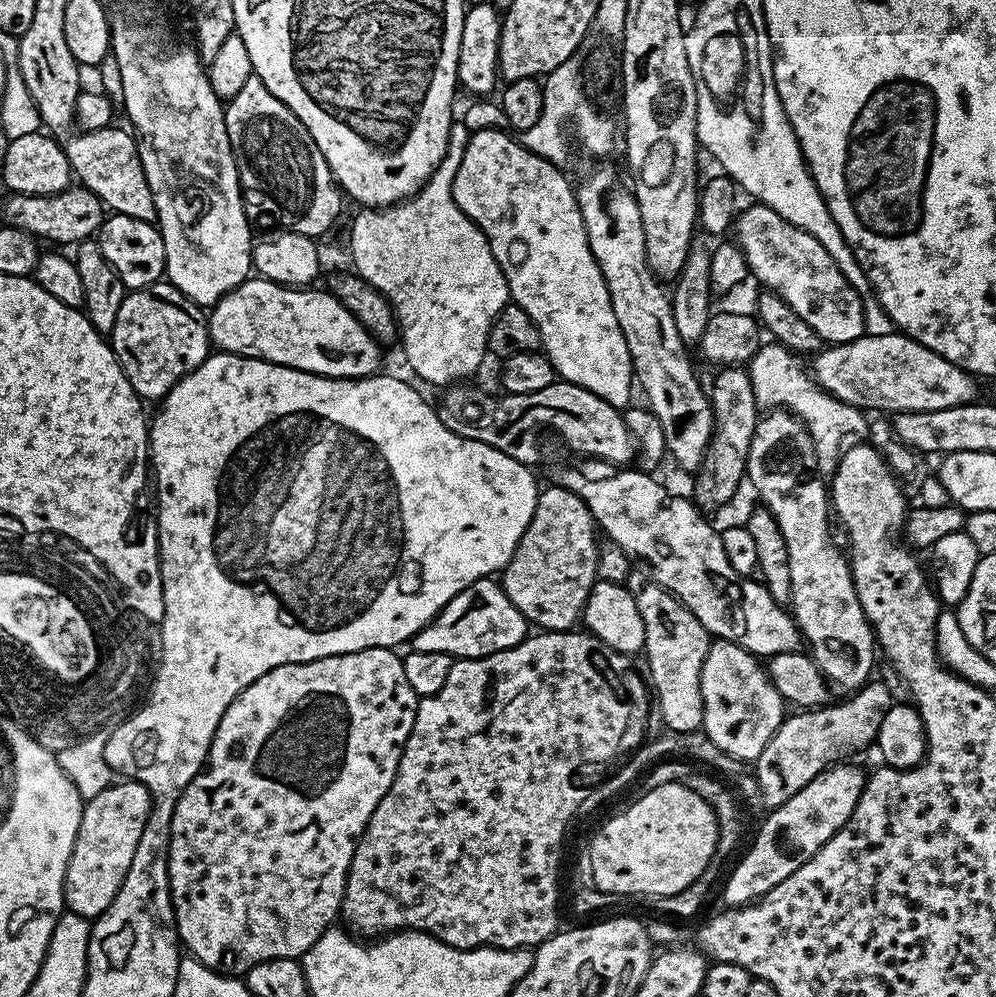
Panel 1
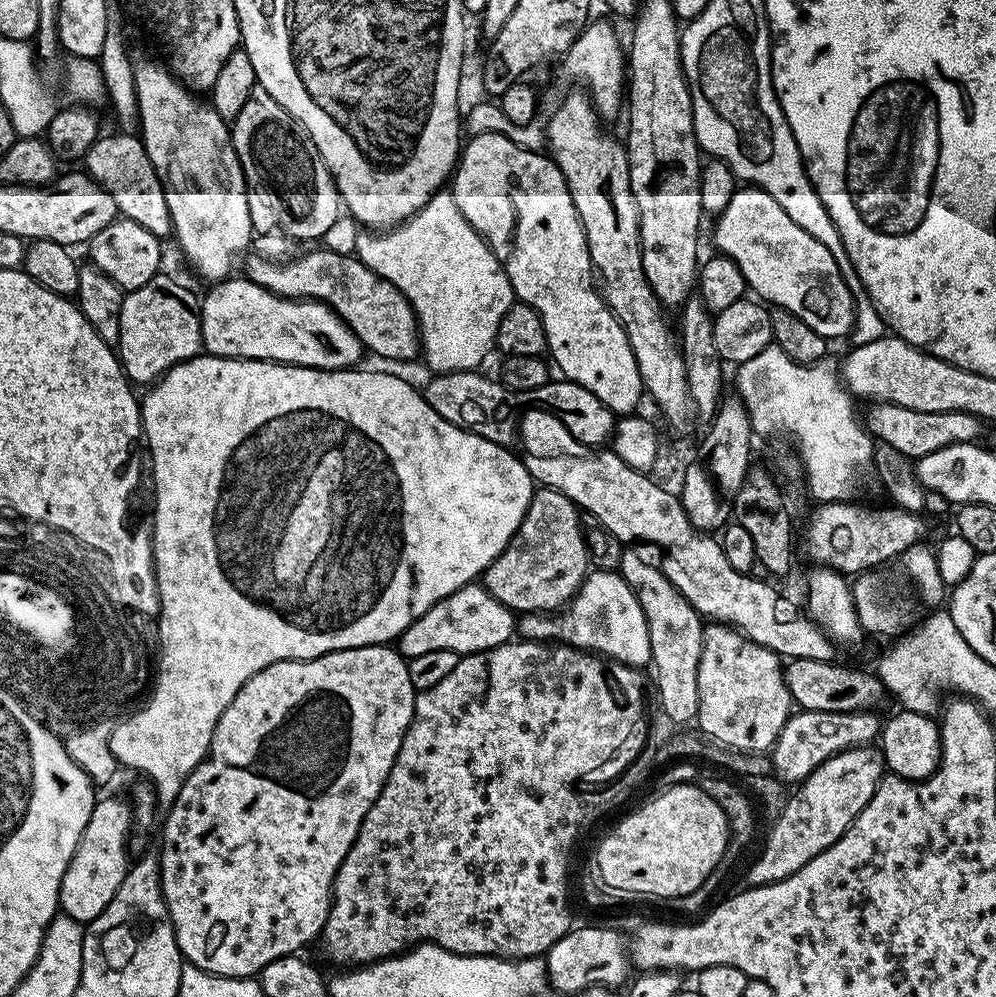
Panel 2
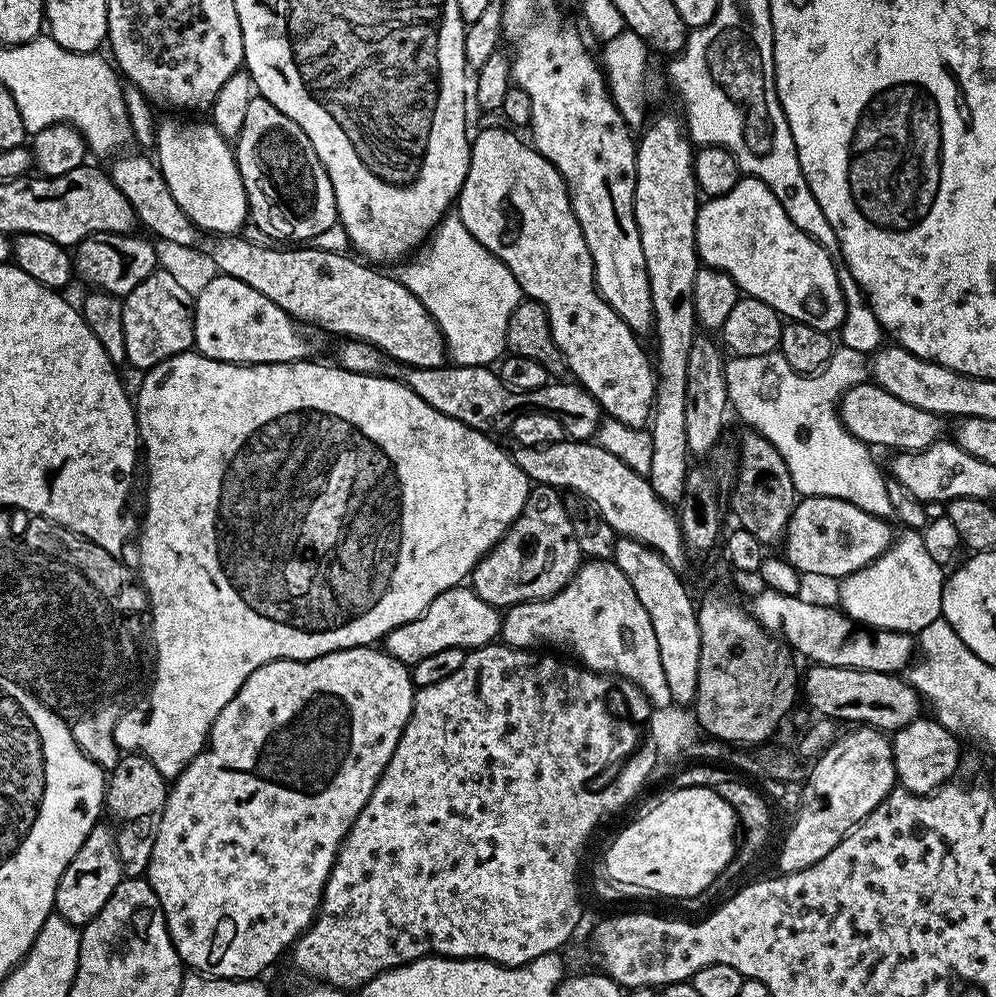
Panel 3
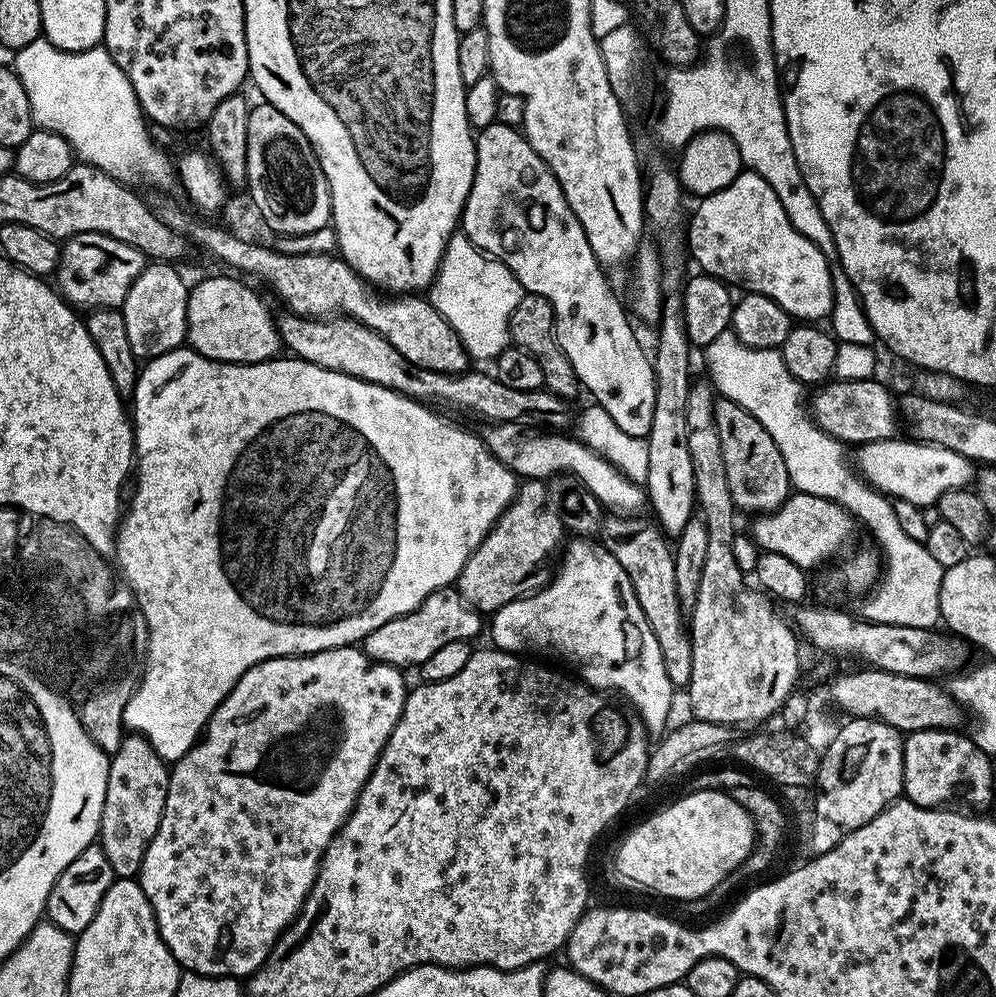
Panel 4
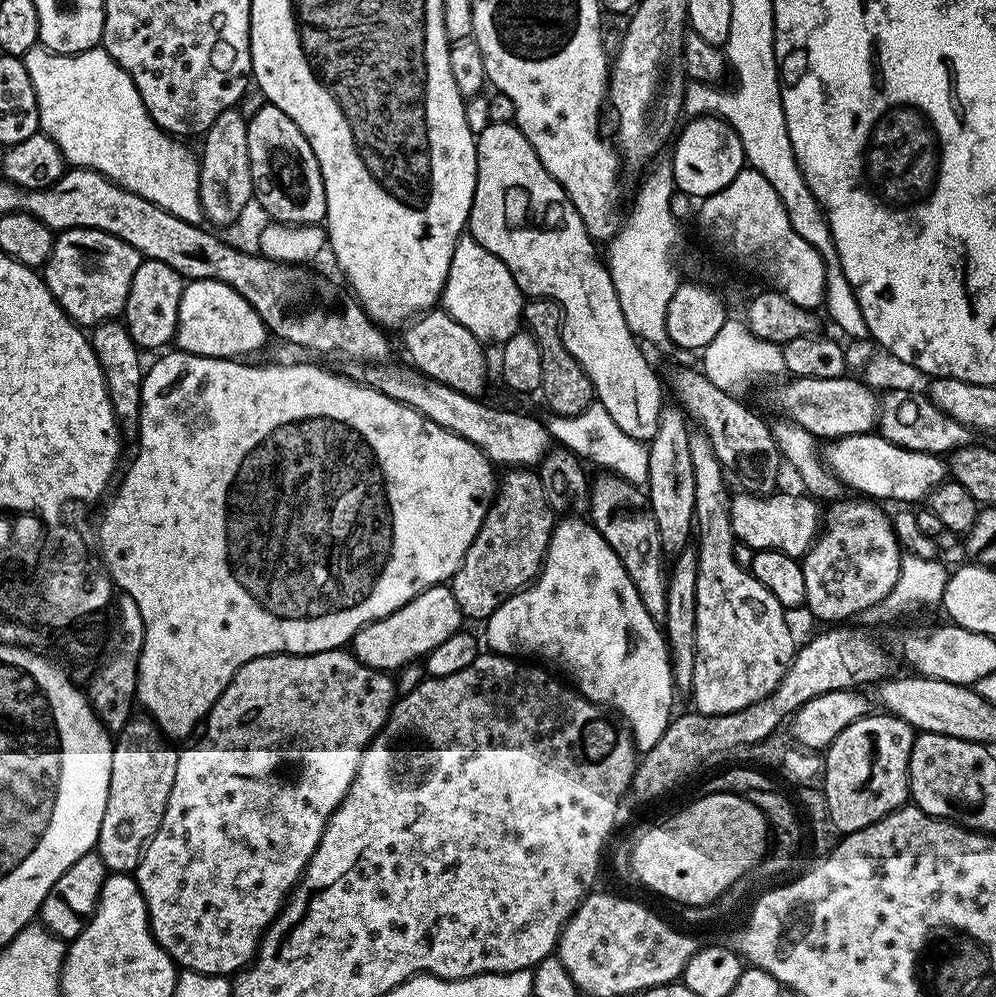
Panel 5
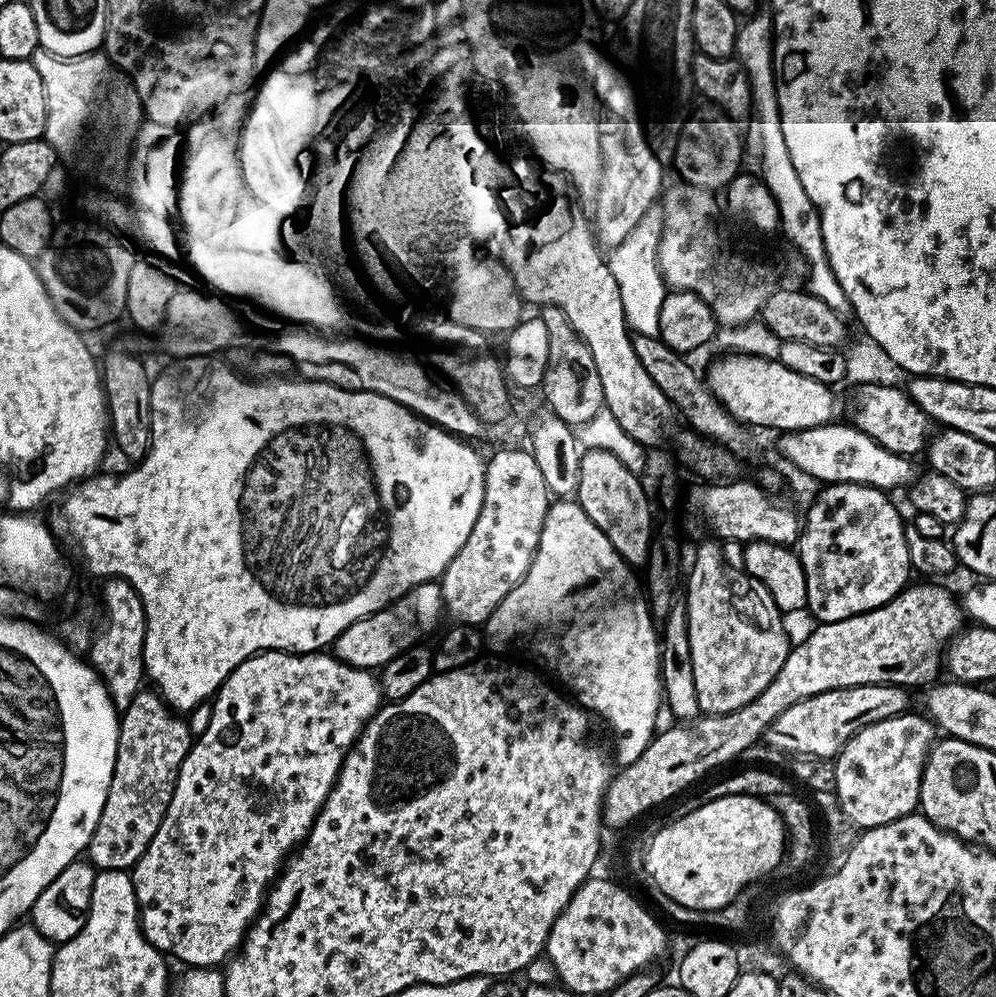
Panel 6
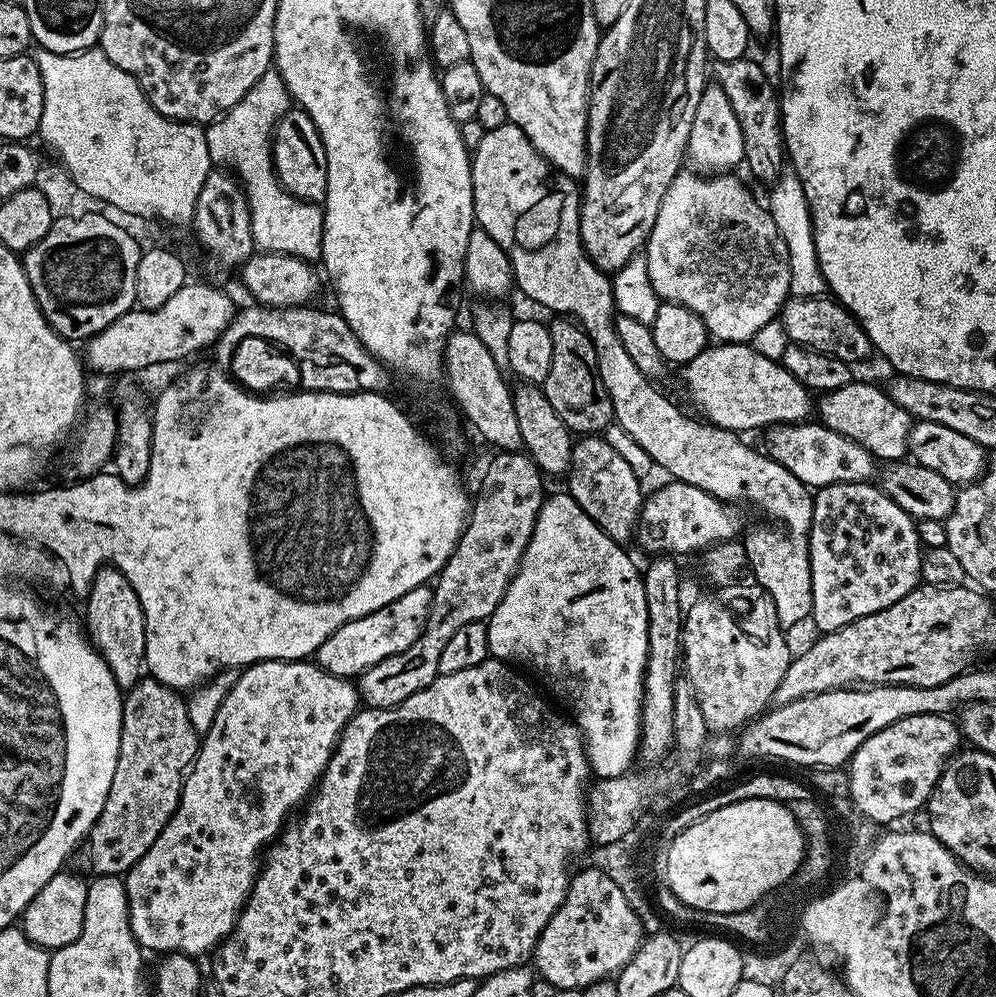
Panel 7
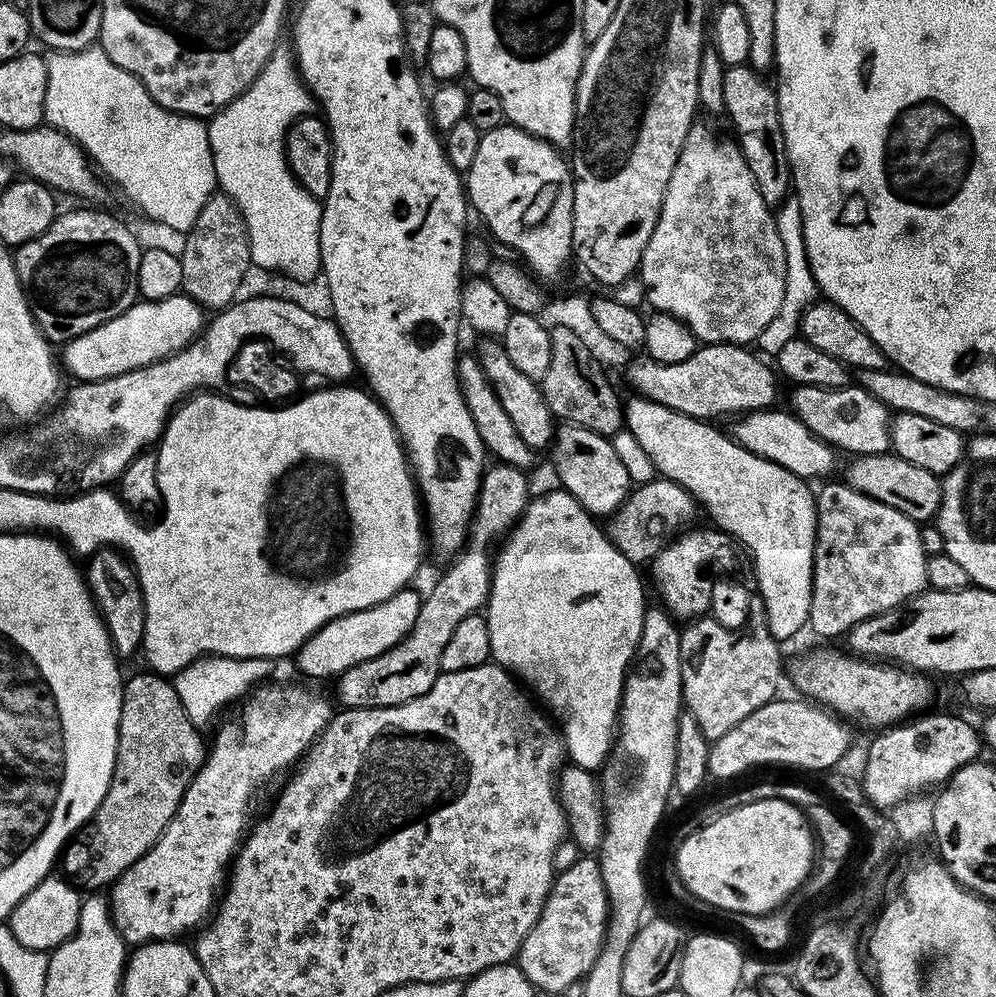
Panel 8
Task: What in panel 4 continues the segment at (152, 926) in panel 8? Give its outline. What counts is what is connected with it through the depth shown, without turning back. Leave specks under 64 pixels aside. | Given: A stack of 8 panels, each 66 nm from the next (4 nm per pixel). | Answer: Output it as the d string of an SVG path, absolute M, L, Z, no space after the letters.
M356 646L331 648L311 656L275 656L273 660L263 660L238 678L234 690L230 690L228 697L217 706L196 747L171 765L162 822L142 858L138 879L154 910L162 942L166 942L181 969L197 972L199 976L247 978L266 962L278 938L304 907L304 899L314 886L324 851L356 805L362 786L370 778L372 767L402 714L404 699L409 694L409 689L404 688L404 676L401 669L392 664L379 664Z

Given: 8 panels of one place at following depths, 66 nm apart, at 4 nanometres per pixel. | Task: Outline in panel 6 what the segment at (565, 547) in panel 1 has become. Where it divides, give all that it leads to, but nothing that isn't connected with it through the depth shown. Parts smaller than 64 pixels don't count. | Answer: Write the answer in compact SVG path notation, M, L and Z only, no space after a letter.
M527 447L500 448L492 457L487 457L484 465L484 493L482 494L482 510L478 510L478 522L474 522L474 530L470 530L470 538L466 538L462 550L454 554L450 566L446 566L444 575L438 583L444 599L444 611L452 624L470 624L483 626L488 623L490 614L496 607L526 578L526 570L530 570L530 562L534 562L534 554L538 550L538 538L542 538L542 522L546 522L550 493L542 474L538 471L538 462L534 462L531 451Z

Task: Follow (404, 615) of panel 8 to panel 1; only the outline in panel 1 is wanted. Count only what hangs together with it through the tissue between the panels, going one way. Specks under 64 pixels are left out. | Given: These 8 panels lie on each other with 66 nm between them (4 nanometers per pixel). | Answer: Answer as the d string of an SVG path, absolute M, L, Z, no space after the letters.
M492 578L475 580L469 588L463 588L457 596L450 598L448 605L419 634L412 637L411 651L430 650L430 654L446 654L461 660L476 660L479 656L489 656L498 650L517 648L525 636L529 635L530 625L518 610L518 606L514 606L514 602L506 598L503 587L494 581Z

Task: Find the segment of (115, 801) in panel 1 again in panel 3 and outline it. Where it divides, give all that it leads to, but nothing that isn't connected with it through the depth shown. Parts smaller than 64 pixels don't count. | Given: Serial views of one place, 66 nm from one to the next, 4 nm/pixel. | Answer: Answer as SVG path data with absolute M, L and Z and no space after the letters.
M98 822L90 830L90 834L86 834L86 842L82 842L78 854L74 854L58 882L55 915L66 918L66 922L77 926L90 923L100 913L102 906L110 902L110 894L114 894L121 879L115 831L109 825L107 828L104 822Z

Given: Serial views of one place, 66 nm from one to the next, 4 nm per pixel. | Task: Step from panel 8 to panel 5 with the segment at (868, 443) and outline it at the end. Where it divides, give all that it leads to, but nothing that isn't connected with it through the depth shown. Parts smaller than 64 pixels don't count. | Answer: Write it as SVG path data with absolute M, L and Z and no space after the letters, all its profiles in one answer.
M888 390L883 393L882 403L878 408L878 432L894 442L894 446L939 457L950 454L957 448L965 448L974 440L973 429L950 418L950 414L938 410L938 406L934 406L934 402L927 395L906 390Z

